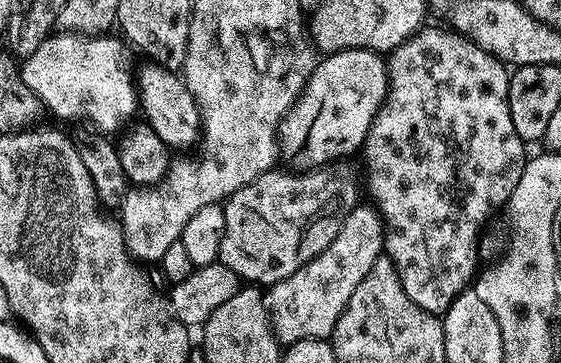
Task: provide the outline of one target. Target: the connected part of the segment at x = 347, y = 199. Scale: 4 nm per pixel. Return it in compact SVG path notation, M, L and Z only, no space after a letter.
M320 167L297 174L268 171L227 198L223 205L225 235L219 248L222 268L232 269L247 280L244 282L270 287L321 255L357 205L354 183L333 170Z

